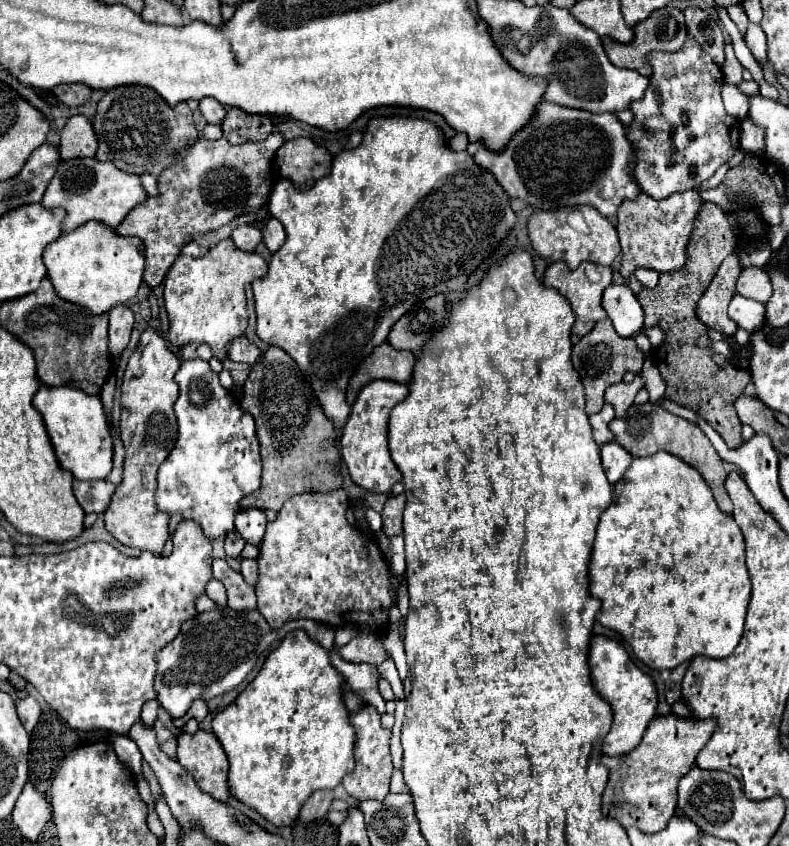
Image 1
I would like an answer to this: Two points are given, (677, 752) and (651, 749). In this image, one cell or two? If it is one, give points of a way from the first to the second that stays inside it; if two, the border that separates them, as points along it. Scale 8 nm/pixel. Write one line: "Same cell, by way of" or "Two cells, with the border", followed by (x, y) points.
Same cell, by way of (664, 753)

